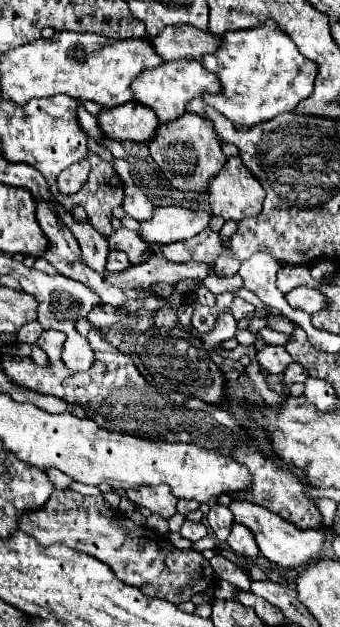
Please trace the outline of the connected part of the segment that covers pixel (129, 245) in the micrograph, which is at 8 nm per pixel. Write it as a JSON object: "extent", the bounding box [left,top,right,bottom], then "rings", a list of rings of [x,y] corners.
{"extent":[108,228,148,266],"rings":[[[128,228],[116,230],[114,236],[108,238],[108,244],[110,244],[110,248],[114,248],[114,250],[126,252],[130,264],[134,264],[134,266],[142,264],[142,256],[146,254],[146,248],[148,248],[148,244],[138,236],[138,232],[132,232],[132,230],[128,230]]]}

